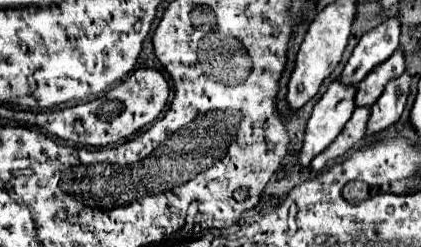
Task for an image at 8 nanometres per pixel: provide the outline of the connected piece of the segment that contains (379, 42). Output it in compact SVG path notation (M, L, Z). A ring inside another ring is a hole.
M397 17L387 19L369 33L365 33L359 39L357 47L353 49L353 55L347 61L339 79L345 85L347 83L357 85L359 81L363 81L373 71L373 67L389 59L391 53L399 47L399 35L401 35L401 23L397 23Z

